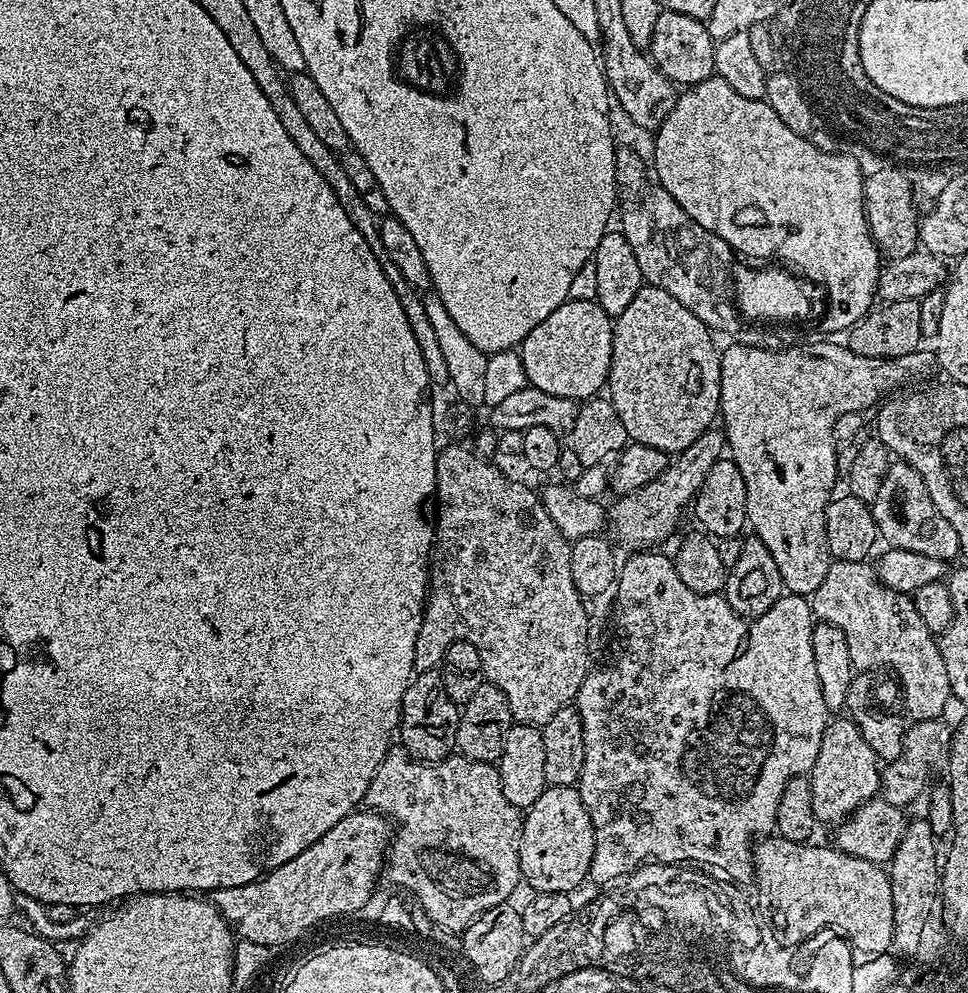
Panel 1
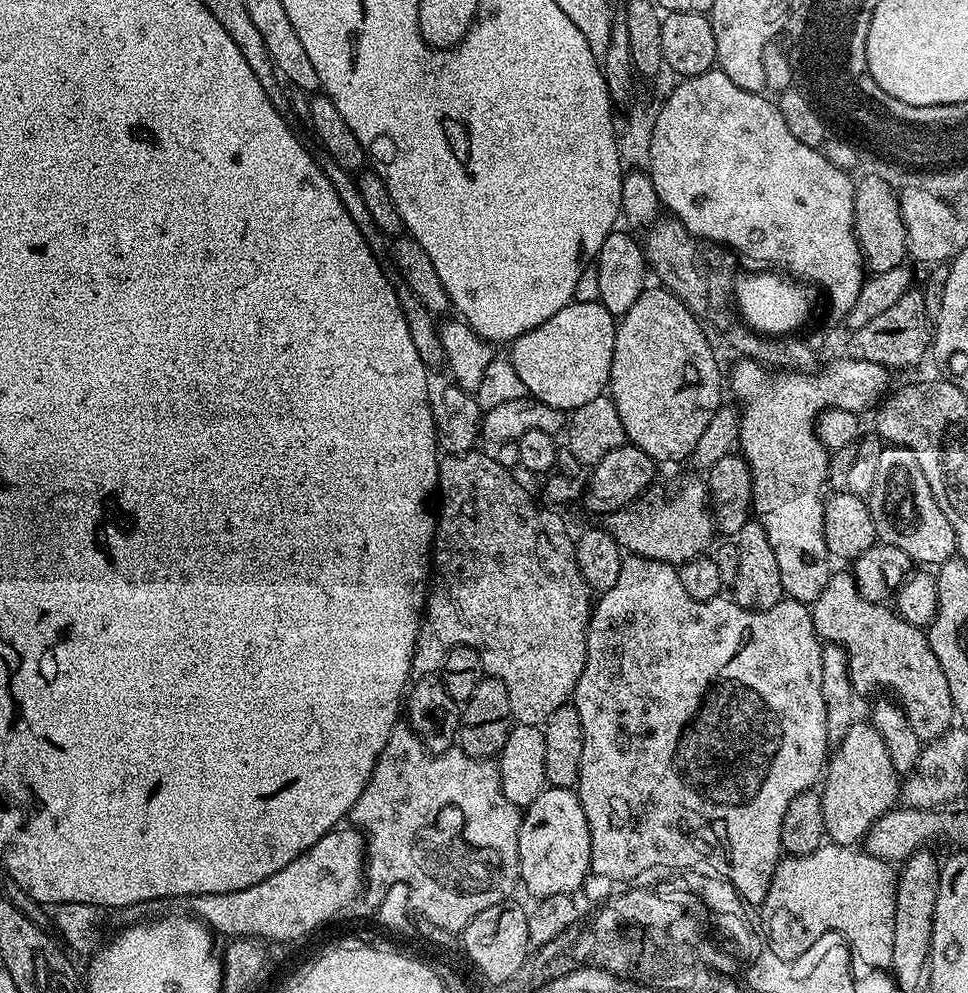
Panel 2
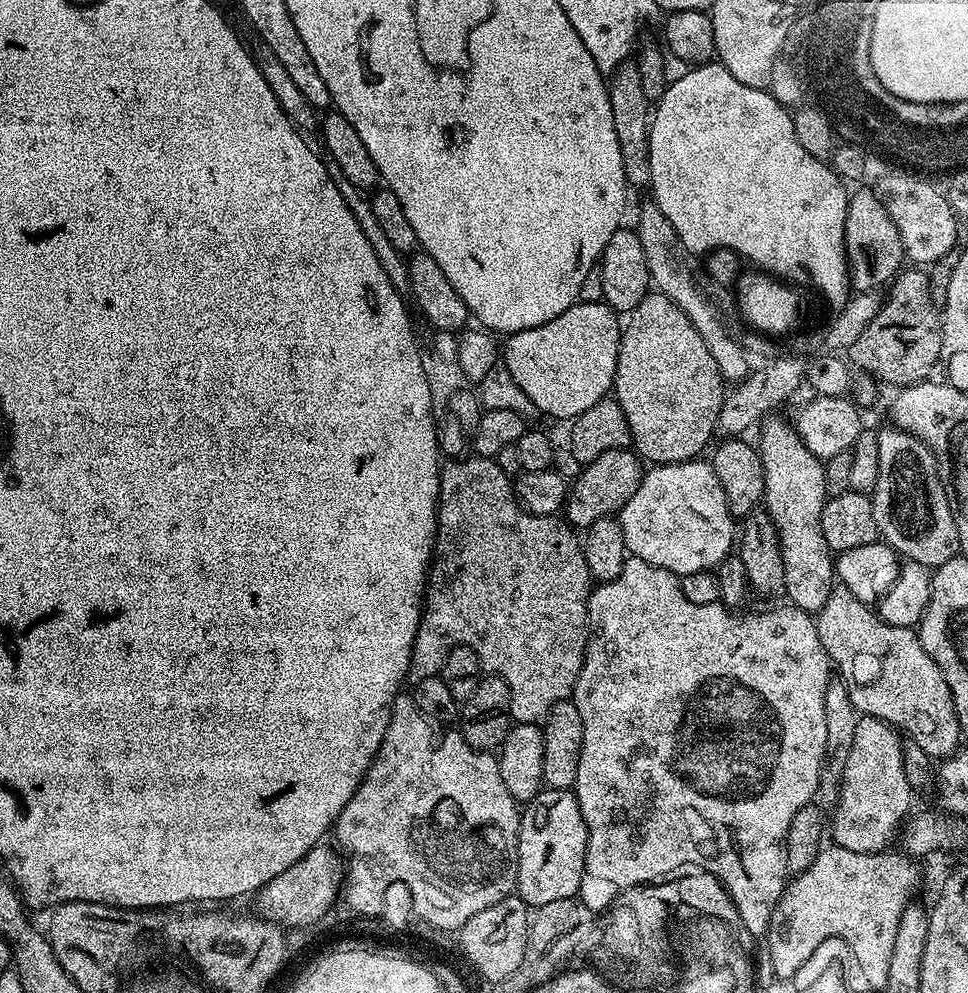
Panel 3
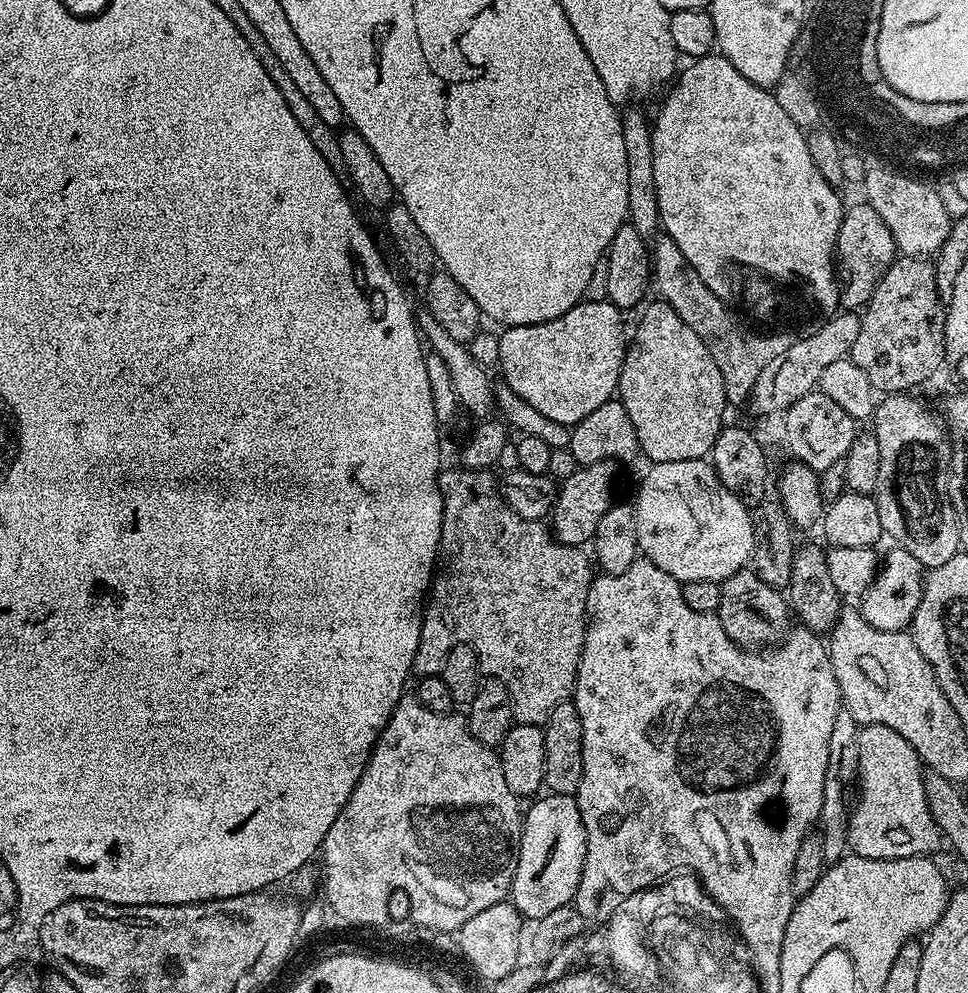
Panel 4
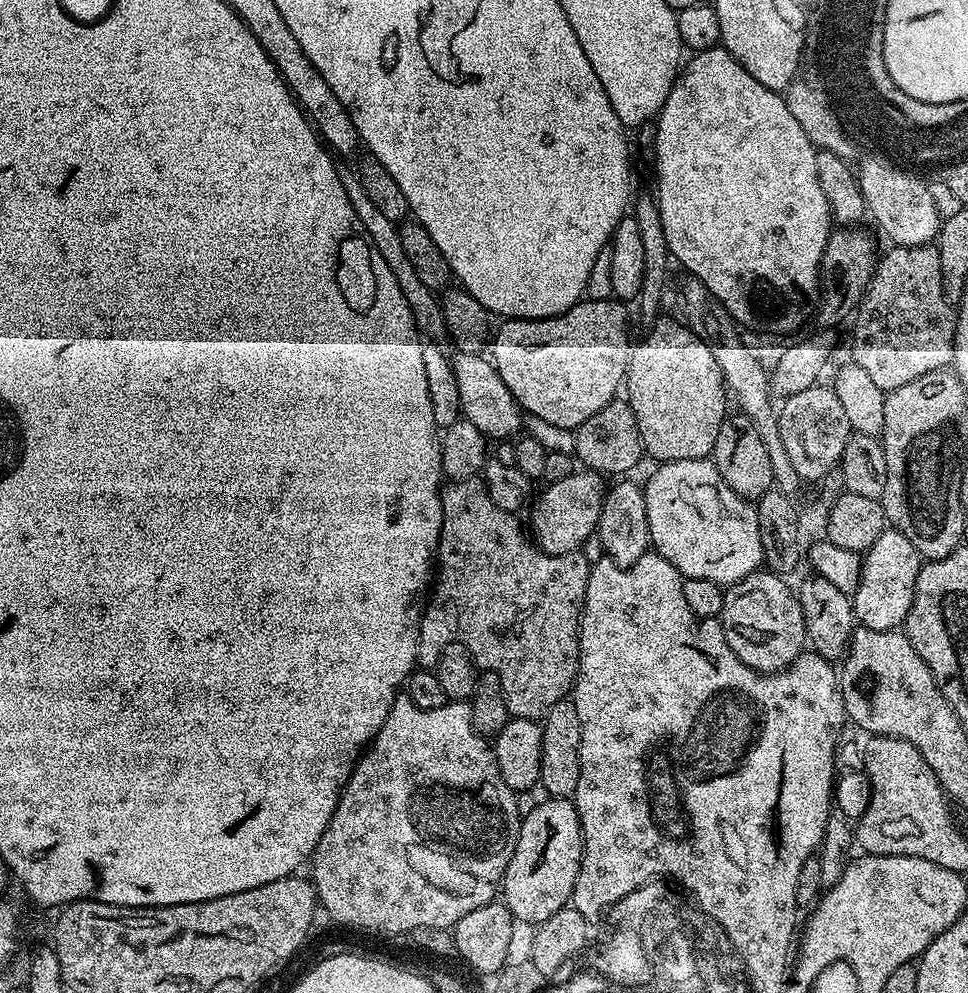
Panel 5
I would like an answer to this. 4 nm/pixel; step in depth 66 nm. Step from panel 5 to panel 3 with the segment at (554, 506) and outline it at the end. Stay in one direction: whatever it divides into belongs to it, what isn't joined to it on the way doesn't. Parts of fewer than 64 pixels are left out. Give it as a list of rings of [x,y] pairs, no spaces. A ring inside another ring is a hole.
[[[628,448],[606,450],[606,454],[598,454],[598,458],[581,467],[578,479],[571,481],[567,500],[562,509],[567,523],[573,529],[587,530],[599,519],[619,513],[620,508],[629,502],[631,496],[638,490],[645,471],[641,457]]]

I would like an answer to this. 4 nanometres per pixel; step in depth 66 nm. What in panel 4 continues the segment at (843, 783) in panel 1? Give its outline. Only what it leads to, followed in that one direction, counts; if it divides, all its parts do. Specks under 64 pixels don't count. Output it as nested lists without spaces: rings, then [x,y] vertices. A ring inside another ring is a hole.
[[[866,724],[859,729],[857,748],[860,801],[847,817],[847,847],[851,855],[897,860],[932,854],[942,844],[942,837],[926,802],[925,769],[918,753],[898,730],[877,724]]]

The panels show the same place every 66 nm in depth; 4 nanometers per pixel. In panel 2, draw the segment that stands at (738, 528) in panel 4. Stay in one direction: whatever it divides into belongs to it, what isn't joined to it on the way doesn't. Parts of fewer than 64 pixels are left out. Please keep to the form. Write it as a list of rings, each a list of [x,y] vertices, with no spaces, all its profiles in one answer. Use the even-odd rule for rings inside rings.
[[[701,479],[688,480],[664,497],[649,498],[641,504],[609,512],[603,517],[603,528],[615,537],[621,549],[631,555],[666,561],[673,566],[695,560],[711,549],[716,536],[715,521],[708,487]]]

